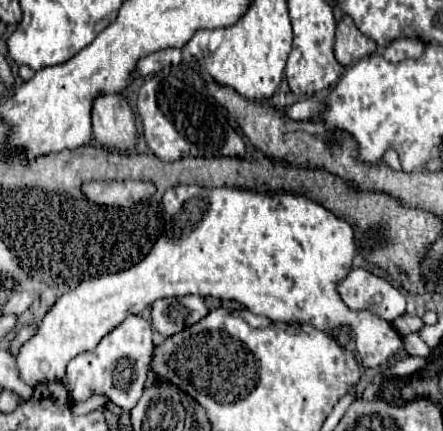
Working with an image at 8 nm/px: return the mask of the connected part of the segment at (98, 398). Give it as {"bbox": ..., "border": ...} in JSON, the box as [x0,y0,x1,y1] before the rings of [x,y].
{"bbox":[71,395,108,415],"border":[[[96,395],[92,396],[85,402],[73,404],[71,406],[71,410],[72,412],[74,412],[75,415],[82,415],[97,410],[98,408],[104,406],[107,401],[108,398],[106,398],[106,396]]]}

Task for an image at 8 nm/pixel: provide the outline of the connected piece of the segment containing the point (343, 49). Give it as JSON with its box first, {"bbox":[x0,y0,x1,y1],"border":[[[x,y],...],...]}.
{"bbox":[334,16,376,68],"border":[[[344,16],[338,26],[336,26],[336,44],[334,44],[334,54],[336,60],[346,68],[360,58],[372,54],[376,50],[376,42],[366,38],[354,24],[350,16]]]}

